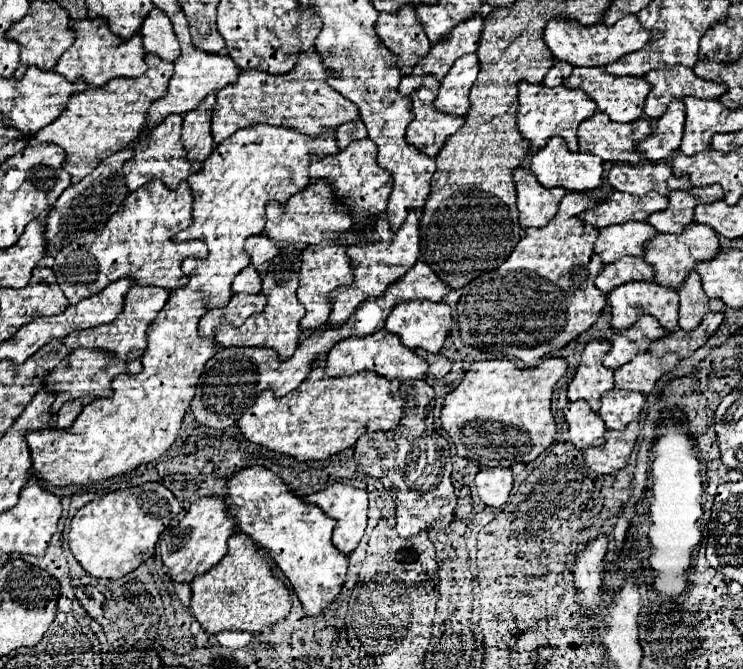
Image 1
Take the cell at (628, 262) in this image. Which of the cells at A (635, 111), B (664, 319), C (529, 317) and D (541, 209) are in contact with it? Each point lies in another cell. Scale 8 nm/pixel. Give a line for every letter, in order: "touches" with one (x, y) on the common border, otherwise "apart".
A: apart
B: touches (626, 282)
C: touches (594, 282)
D: apart

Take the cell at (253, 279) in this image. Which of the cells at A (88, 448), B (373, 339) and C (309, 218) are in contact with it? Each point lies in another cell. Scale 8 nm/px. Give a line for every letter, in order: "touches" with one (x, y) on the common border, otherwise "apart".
A: touches (235, 277)
B: apart
C: apart

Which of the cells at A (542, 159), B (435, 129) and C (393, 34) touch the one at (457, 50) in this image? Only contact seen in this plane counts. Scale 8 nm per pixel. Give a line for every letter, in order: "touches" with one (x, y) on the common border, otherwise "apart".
A: apart
B: touches (421, 81)
C: touches (418, 60)

